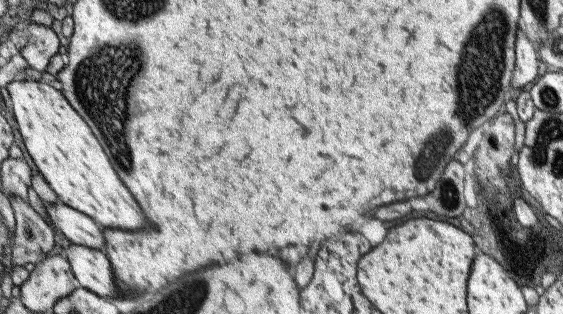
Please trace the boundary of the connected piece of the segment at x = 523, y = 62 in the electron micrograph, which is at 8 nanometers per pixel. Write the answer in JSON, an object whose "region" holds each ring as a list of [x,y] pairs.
{"region":[[[523,31],[517,33],[517,66],[516,70],[513,73],[513,86],[516,87],[524,87],[529,82],[533,82],[533,80],[537,80],[539,77],[539,58],[538,52],[534,47],[534,44],[529,42],[529,37],[527,33]]]}

